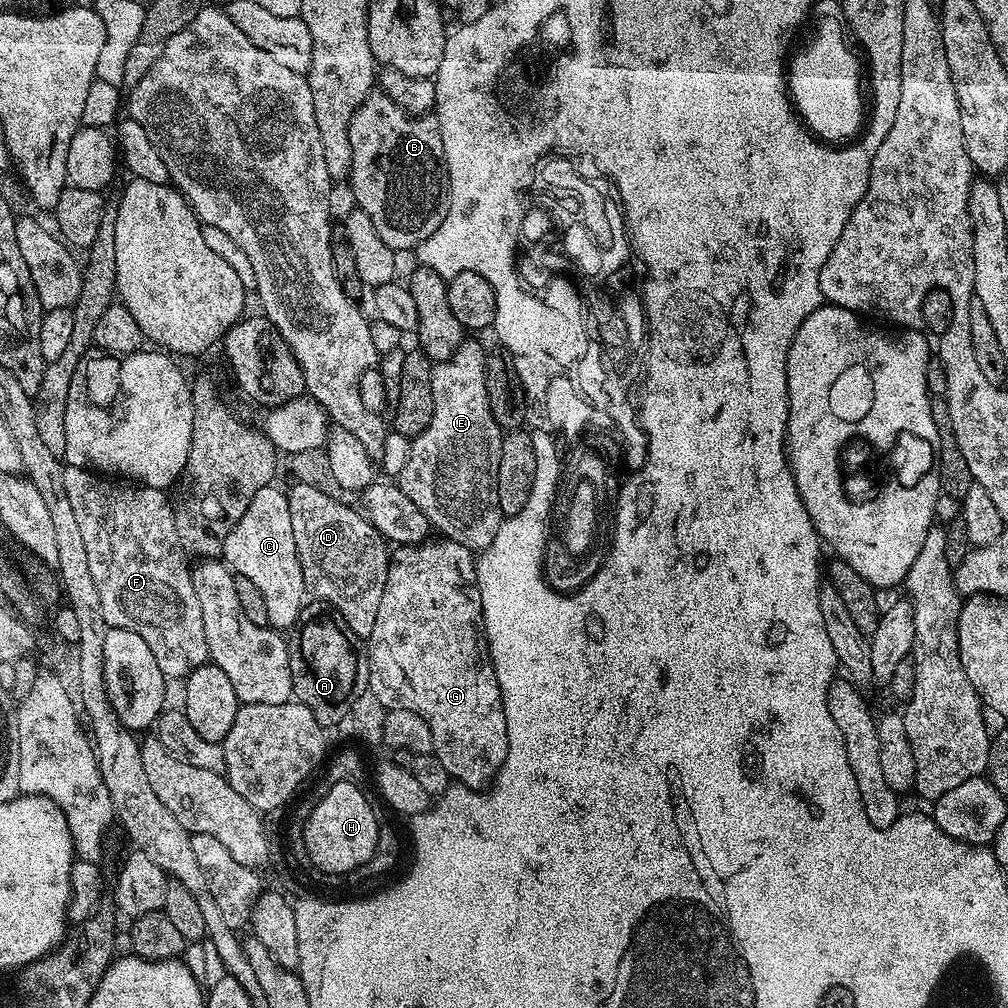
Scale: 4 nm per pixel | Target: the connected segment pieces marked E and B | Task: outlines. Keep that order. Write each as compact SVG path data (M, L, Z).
M472 338L465 339L448 360L433 363L433 417L430 424L411 439L409 460L398 477L400 489L426 514L429 525L441 537L473 550L483 550L494 542L502 517L498 506L498 458L502 454L502 429L491 413L486 392L485 349Z
M383 94L368 96L358 106L354 118L350 118L350 158L352 159L352 196L355 207L370 214L370 222L382 234L386 246L403 250L415 249L438 226L448 209L448 170L442 150L440 127L431 115L409 116L394 101Z

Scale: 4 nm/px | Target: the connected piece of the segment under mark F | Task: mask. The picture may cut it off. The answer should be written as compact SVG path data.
M71 466L65 467L62 483L66 486L66 498L70 498L70 506L78 517L90 575L94 577L94 586L98 589L98 602L102 602L105 624L109 628L134 630L134 634L139 634L142 642L150 646L154 658L158 658L158 670L162 670L166 678L186 678L198 666L209 663L202 606L198 606L192 568L187 564L189 561L176 533L176 514L170 496L168 500L169 493L162 488L136 487L128 482L117 482L87 468Z

